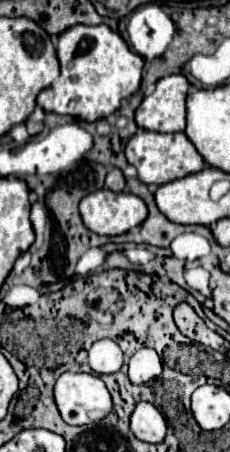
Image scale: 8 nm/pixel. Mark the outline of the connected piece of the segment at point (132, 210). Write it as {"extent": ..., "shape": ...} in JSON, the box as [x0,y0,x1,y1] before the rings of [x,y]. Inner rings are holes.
{"extent":[79,189,147,235],"shape":[[[99,189],[85,195],[79,203],[79,213],[85,227],[89,227],[89,231],[97,235],[121,235],[133,227],[139,227],[147,219],[147,207],[141,197],[133,193],[113,193],[109,189]]]}

